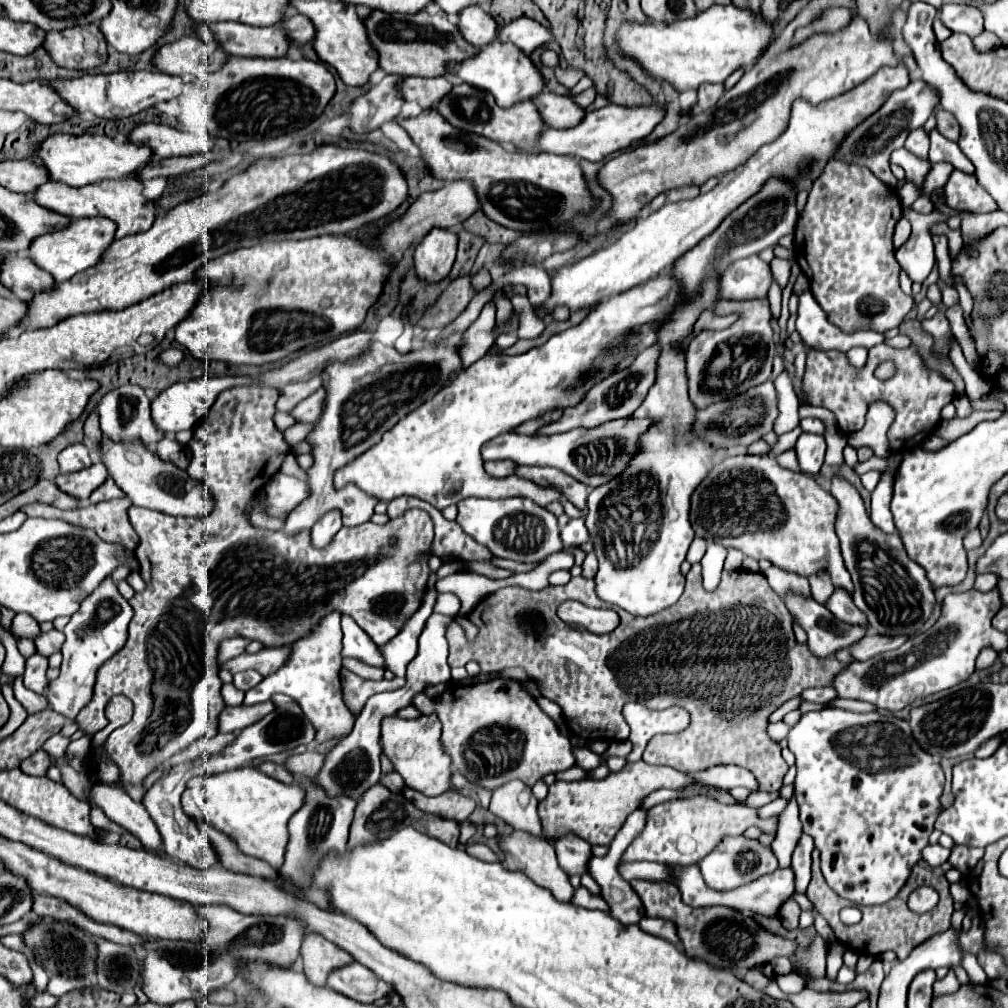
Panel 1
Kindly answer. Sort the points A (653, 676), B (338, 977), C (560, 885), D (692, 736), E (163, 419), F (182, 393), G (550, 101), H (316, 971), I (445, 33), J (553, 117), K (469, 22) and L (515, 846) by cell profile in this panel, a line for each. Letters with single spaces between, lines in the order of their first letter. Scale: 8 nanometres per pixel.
A D
B
C L
E F
G J
H
I
K

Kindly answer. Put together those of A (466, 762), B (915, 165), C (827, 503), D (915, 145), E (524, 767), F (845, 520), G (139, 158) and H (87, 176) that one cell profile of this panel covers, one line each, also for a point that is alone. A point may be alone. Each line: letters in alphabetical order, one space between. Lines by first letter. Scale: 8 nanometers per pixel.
A E
B
C
D
F
G H

